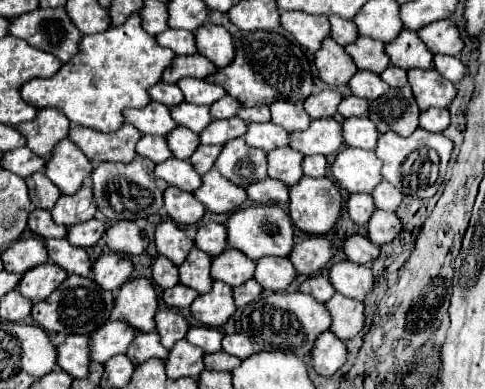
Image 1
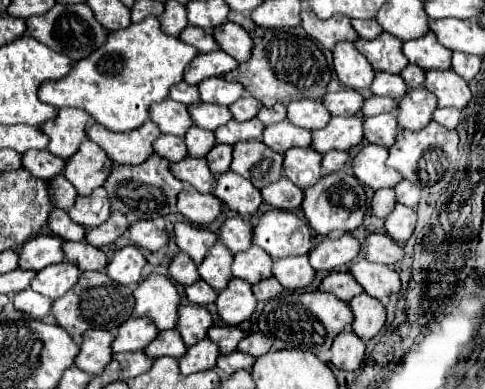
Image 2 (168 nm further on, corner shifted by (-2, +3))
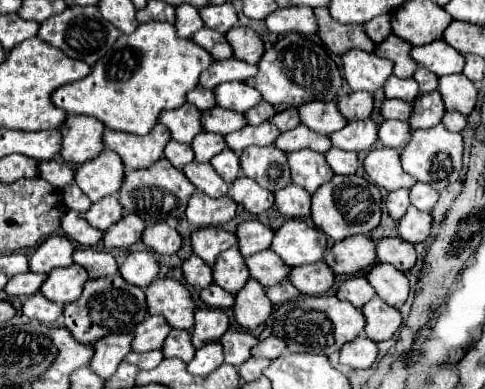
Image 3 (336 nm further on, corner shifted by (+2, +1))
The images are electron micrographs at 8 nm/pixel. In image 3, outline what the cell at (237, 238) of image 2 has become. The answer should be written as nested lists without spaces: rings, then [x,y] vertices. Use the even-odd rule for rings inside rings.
[[[245,221],[237,225],[235,235],[237,235],[237,249],[243,253],[243,257],[249,257],[257,251],[269,249],[273,239],[273,229],[269,229],[259,221]]]

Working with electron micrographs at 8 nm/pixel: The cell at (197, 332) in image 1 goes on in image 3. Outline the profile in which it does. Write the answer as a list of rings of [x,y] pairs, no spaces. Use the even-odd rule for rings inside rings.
[[[227,331],[219,343],[223,345],[223,355],[225,355],[225,363],[229,365],[241,365],[251,357],[251,347],[257,343],[257,337],[253,337],[247,331]]]

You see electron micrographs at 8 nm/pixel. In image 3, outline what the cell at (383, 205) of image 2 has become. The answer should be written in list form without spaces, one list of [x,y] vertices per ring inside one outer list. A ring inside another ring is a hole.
[[[399,189],[399,191],[391,191],[387,193],[385,197],[385,207],[387,207],[387,213],[399,221],[403,217],[403,213],[407,211],[409,207],[409,191],[407,189]]]

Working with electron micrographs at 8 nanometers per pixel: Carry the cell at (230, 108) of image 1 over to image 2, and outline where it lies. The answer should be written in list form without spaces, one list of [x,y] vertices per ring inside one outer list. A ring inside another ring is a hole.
[[[245,95],[245,97],[239,99],[237,103],[233,103],[229,109],[231,109],[231,113],[233,113],[233,117],[235,117],[237,121],[249,121],[249,119],[253,119],[253,117],[259,113],[261,103],[259,103],[255,97]]]

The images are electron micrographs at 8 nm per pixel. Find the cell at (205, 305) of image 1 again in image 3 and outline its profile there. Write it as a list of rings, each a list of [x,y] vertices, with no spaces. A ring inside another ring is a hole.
[[[249,279],[247,285],[239,293],[235,293],[233,313],[237,325],[249,331],[259,327],[271,315],[271,301],[255,279]]]

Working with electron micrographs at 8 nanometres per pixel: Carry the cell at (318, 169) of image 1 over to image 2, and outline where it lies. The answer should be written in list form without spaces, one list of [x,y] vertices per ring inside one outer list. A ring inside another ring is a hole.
[[[329,151],[323,155],[323,171],[333,173],[343,169],[343,165],[349,161],[349,153],[345,151]]]

